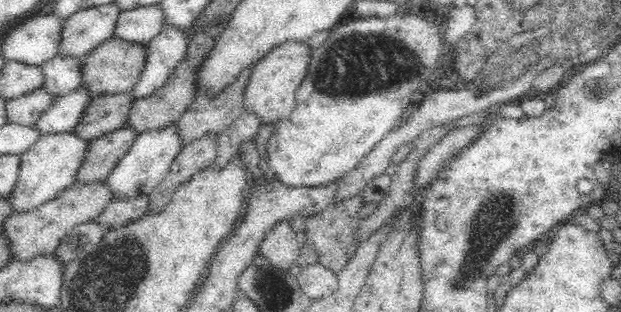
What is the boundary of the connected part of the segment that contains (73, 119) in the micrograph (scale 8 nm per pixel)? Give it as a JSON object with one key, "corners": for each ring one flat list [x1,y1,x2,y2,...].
{"corners":[[82,85,56,96,46,113,36,121,43,135,74,130,92,99,90,88]]}

